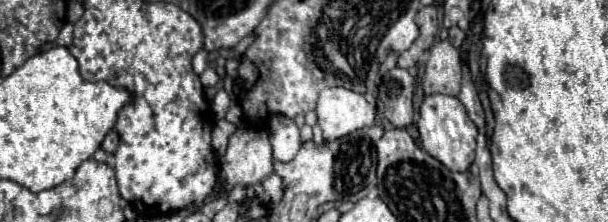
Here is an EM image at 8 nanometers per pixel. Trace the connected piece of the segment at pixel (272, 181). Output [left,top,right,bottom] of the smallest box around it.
[263,174,283,204]

